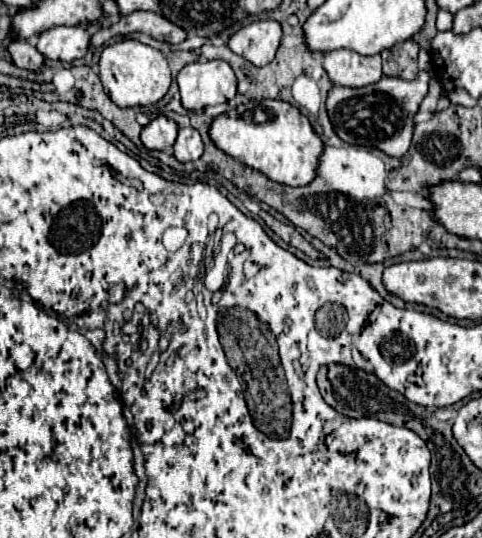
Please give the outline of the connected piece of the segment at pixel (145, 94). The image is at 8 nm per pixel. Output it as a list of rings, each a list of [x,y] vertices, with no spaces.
[[[124,39],[106,45],[102,49],[98,65],[100,65],[100,81],[104,85],[104,91],[118,107],[152,105],[166,95],[172,81],[166,57],[158,49],[134,39]]]

